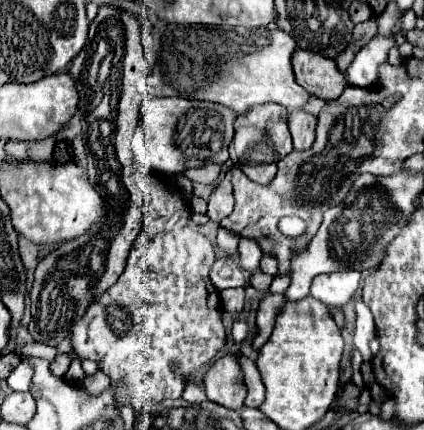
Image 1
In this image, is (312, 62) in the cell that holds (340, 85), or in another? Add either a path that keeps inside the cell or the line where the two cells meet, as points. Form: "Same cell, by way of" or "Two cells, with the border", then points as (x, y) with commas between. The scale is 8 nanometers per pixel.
Same cell, by way of (341, 84)

